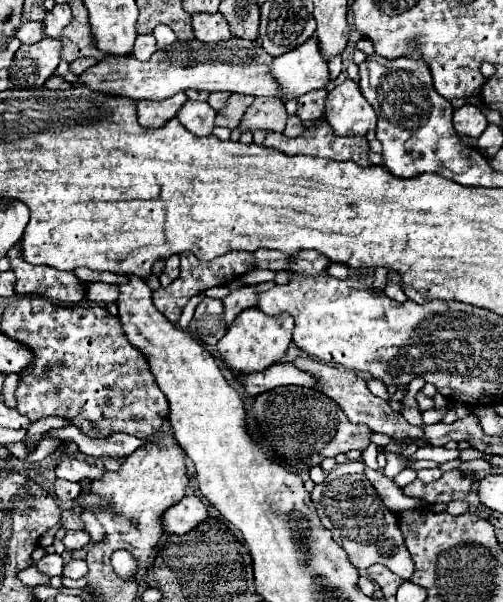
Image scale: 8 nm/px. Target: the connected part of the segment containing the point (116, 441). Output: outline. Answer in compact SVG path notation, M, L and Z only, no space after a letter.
M64 426L60 430L50 430L44 435L44 438L62 438L62 440L74 440L80 448L82 454L86 456L96 456L96 458L128 458L136 448L144 444L144 440L128 436L128 434L112 434L110 438L88 438L82 434L76 426Z

